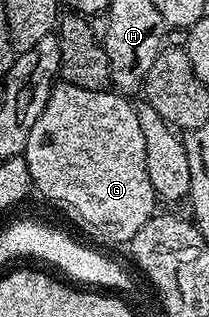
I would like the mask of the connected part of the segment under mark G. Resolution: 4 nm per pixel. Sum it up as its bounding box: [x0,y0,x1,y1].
[23,82,159,244]

